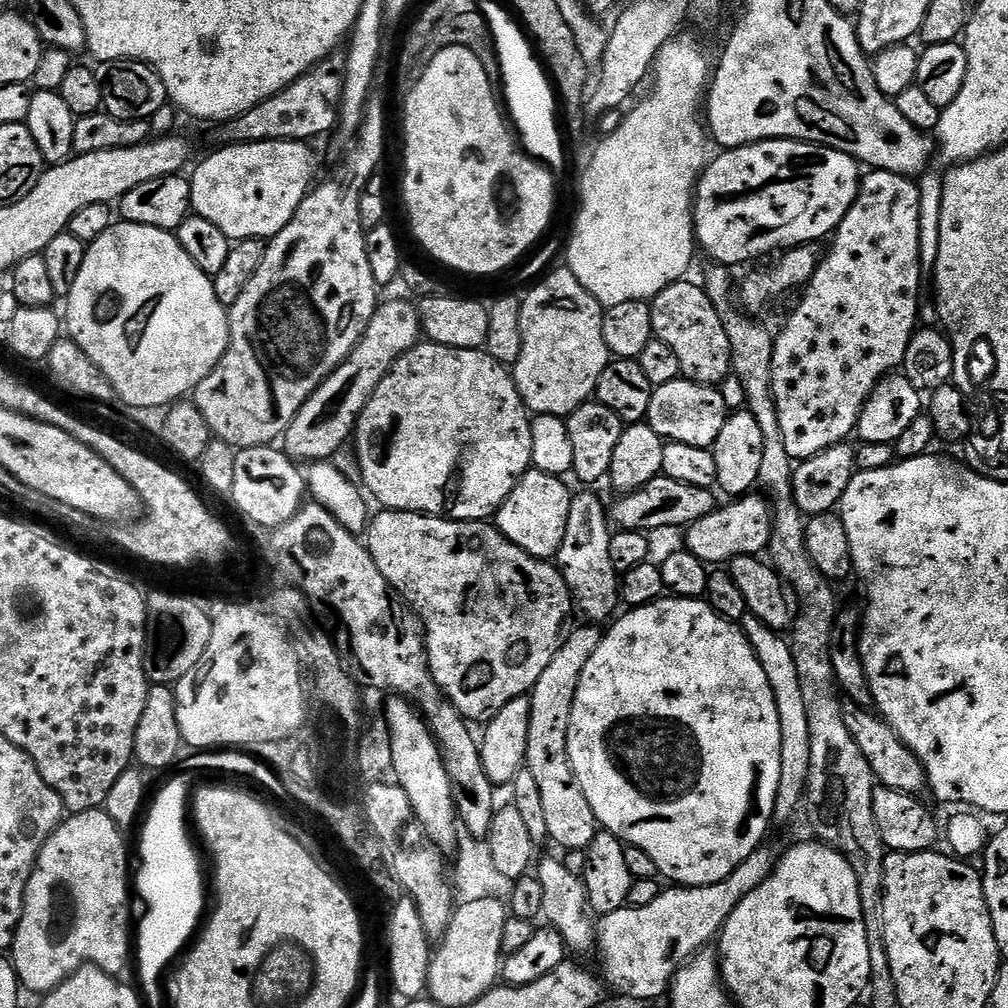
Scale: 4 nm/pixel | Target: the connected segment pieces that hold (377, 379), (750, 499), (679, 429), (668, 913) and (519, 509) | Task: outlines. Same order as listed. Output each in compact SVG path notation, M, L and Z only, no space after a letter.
M388 300L377 307L370 318L362 338L354 350L322 383L306 398L302 410L282 437L283 451L293 460L312 465L320 461L331 461L335 452L354 436L356 421L370 402L374 390L390 371L399 356L405 356L411 348L421 343L420 313L417 305L404 300Z
M763 495L742 496L689 524L683 536L686 550L709 566L724 566L739 556L760 556L772 537L772 510Z
M681 378L652 389L646 422L665 442L711 449L729 415L719 387Z
M761 846L746 858L732 871L729 876L722 878L722 882L717 884L707 884L690 888L687 886L668 886L650 902L650 906L638 906L633 908L625 906L614 910L614 914L606 914L599 917L595 925L596 943L595 951L600 951L600 968L604 971L604 980L616 992L621 992L624 996L629 996L632 1000L656 1000L660 995L669 991L672 979L676 977L676 972L682 965L687 964L697 952L707 949L708 944L717 939L720 930L725 922L730 918L730 914L746 898L746 894L754 894L766 878L776 869L776 864L780 861L781 849Z
M530 470L514 486L514 490L496 511L494 526L514 546L539 560L551 561L566 538L566 518L570 518L573 493L558 476Z

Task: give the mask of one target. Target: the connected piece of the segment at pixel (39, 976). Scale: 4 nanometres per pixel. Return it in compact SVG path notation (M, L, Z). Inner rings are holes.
M99 808L90 810L89 812L77 812L69 815L64 823L58 825L54 830L54 834L42 846L40 856L36 860L36 865L32 871L30 882L26 886L26 894L24 895L24 909L22 910L22 918L16 927L16 937L10 949L10 959L12 966L16 970L16 978L20 981L25 989L28 988L32 992L40 992L39 994L47 994L53 992L60 983L66 978L74 975L79 968L86 964L93 964L95 968L100 968L103 972L111 972L120 974L120 971L128 964L128 884L130 888L130 872L128 876L128 848L124 845L125 833L114 822L114 818L110 818L110 814Z

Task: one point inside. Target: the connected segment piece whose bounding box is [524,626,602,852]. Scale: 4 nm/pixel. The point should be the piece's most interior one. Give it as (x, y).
(570, 823)

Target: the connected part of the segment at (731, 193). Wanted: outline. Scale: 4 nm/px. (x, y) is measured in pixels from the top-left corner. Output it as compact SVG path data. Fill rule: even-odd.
M760 140L756 144L747 144L741 148L730 148L719 153L721 156L711 161L701 172L699 181L694 189L694 231L696 243L701 253L709 256L709 261L720 266L744 264L747 260L756 260L767 252L779 253L781 250L796 248L801 244L823 241L835 233L836 228L846 218L850 206L856 201L860 192L862 168L850 154L842 154L833 148L824 148L820 144L805 144L803 140Z

